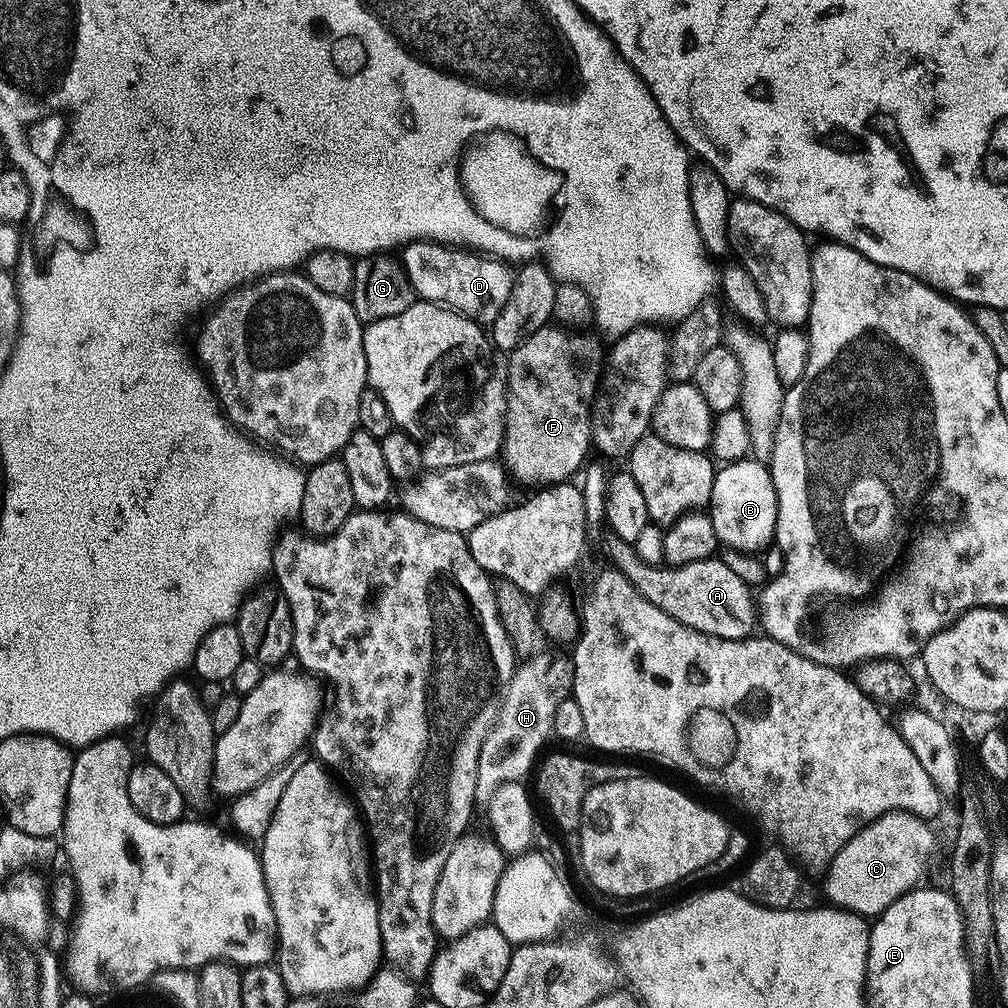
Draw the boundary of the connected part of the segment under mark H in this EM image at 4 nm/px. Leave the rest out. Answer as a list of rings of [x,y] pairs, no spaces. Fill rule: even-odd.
[[[540,652],[520,665],[507,679],[506,694],[497,703],[494,723],[482,742],[476,771],[481,789],[495,790],[502,784],[523,781],[523,776],[533,771],[541,755],[540,747],[553,733],[554,710],[572,689],[573,662],[567,655],[552,659],[550,655]]]

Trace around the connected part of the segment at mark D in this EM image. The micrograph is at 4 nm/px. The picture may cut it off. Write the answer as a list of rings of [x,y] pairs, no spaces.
[[[413,242],[403,252],[402,263],[421,301],[453,308],[481,326],[490,326],[498,318],[514,279],[507,263],[472,250],[449,250],[435,242]]]

